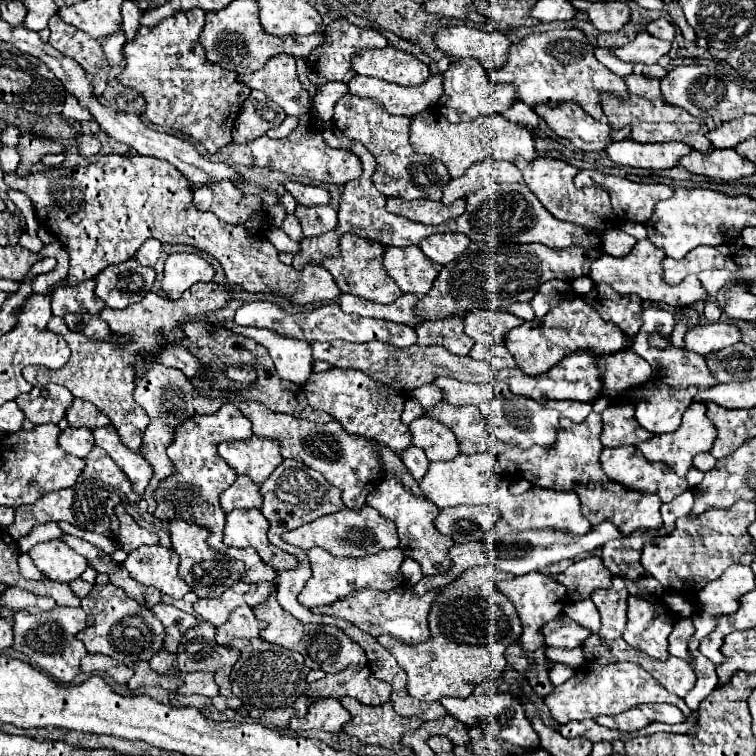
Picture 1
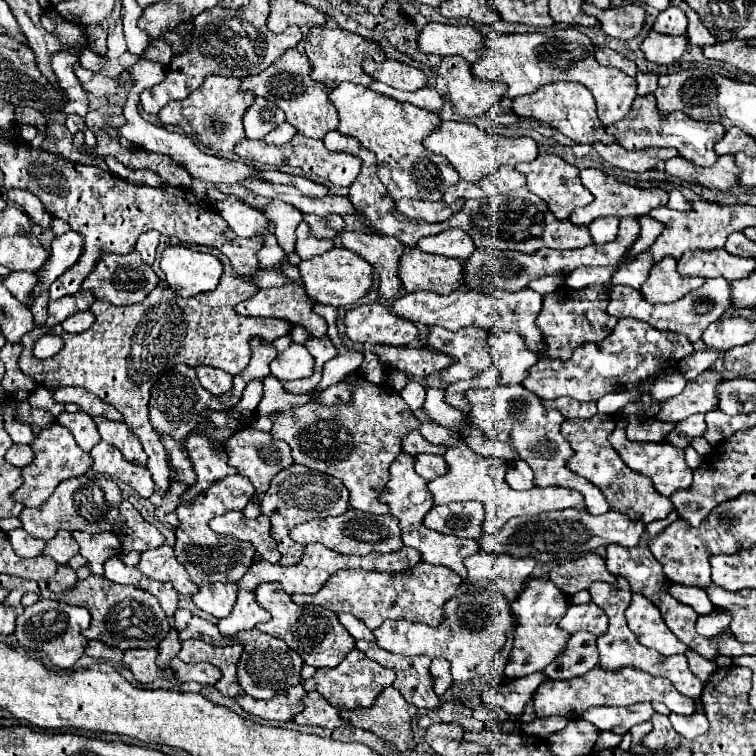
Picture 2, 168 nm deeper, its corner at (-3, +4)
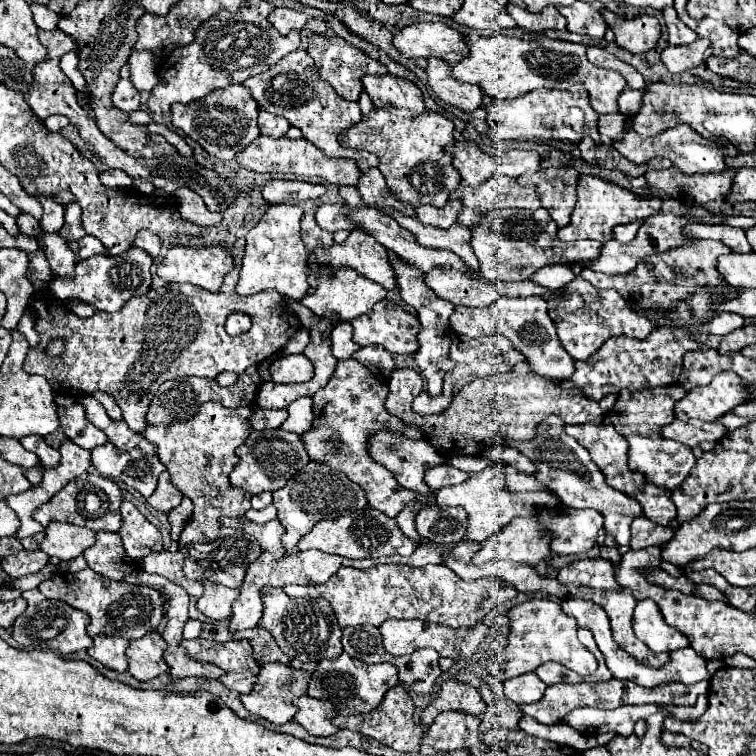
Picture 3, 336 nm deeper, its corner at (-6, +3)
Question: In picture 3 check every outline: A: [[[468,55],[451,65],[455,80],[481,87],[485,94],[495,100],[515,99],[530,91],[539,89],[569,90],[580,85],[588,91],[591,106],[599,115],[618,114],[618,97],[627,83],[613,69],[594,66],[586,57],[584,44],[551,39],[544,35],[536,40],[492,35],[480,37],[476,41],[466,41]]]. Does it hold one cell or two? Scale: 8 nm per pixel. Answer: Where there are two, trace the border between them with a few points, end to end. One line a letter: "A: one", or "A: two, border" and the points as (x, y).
A: one

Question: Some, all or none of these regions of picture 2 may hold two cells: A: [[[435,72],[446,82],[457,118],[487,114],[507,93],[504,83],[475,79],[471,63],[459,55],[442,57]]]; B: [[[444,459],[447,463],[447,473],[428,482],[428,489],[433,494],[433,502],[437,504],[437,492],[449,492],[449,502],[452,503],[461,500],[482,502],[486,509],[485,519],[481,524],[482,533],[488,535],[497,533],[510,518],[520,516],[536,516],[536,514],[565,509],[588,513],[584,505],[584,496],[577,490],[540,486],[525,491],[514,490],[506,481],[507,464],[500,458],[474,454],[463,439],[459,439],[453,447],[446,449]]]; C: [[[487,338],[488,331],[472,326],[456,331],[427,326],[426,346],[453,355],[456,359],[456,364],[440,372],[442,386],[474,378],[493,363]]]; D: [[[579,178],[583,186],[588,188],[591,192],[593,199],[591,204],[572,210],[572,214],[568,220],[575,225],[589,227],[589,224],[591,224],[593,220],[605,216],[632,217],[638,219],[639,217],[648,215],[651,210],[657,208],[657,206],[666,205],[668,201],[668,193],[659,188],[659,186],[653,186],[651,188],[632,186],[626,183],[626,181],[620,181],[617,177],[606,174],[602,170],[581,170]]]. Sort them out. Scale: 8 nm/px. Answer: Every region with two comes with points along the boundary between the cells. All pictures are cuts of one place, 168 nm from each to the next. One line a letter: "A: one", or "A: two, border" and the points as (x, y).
A: one
B: one
C: one
D: one

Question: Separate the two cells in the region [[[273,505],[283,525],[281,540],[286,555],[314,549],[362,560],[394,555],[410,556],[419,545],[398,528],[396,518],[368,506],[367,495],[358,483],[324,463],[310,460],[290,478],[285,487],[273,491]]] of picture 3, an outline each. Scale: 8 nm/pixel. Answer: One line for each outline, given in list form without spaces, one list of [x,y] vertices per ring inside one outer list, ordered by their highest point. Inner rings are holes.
[[[310,460],[300,472],[290,478],[285,487],[273,491],[273,505],[277,510],[277,518],[283,525],[284,534],[281,540],[286,549],[286,555],[292,555],[299,552],[298,541],[319,521],[351,515],[365,509],[368,506],[368,500],[362,487],[354,483],[354,480],[350,480],[345,473],[324,463]]]
[[[366,506],[365,509],[351,515],[319,521],[298,541],[297,548],[299,551],[314,549],[349,559],[362,560],[394,555],[410,556],[418,545],[417,541],[406,537],[405,532],[398,528],[396,518],[382,514],[382,511],[377,511],[371,506]]]

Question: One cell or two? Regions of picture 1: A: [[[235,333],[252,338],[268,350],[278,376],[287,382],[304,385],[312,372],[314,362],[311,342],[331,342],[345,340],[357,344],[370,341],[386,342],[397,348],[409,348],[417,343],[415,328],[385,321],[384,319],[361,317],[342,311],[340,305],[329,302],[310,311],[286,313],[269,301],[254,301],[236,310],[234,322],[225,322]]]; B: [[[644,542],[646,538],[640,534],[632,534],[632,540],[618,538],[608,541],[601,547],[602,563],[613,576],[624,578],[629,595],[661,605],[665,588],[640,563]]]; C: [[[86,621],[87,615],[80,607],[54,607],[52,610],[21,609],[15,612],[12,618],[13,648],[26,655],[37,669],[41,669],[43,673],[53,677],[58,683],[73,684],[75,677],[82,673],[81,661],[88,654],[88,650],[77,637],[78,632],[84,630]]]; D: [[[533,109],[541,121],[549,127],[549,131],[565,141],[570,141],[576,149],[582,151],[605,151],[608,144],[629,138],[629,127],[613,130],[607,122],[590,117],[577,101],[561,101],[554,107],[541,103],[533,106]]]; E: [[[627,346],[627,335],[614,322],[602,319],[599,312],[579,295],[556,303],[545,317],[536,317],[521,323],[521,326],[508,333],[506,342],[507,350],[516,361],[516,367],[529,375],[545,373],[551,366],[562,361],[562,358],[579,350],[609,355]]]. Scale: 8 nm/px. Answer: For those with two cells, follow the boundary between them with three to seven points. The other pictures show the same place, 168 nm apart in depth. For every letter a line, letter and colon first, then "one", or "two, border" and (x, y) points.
A: two, border (233, 322), (242, 326), (263, 327), (281, 336), (294, 337), (309, 343)
B: one
C: one
D: one
E: one

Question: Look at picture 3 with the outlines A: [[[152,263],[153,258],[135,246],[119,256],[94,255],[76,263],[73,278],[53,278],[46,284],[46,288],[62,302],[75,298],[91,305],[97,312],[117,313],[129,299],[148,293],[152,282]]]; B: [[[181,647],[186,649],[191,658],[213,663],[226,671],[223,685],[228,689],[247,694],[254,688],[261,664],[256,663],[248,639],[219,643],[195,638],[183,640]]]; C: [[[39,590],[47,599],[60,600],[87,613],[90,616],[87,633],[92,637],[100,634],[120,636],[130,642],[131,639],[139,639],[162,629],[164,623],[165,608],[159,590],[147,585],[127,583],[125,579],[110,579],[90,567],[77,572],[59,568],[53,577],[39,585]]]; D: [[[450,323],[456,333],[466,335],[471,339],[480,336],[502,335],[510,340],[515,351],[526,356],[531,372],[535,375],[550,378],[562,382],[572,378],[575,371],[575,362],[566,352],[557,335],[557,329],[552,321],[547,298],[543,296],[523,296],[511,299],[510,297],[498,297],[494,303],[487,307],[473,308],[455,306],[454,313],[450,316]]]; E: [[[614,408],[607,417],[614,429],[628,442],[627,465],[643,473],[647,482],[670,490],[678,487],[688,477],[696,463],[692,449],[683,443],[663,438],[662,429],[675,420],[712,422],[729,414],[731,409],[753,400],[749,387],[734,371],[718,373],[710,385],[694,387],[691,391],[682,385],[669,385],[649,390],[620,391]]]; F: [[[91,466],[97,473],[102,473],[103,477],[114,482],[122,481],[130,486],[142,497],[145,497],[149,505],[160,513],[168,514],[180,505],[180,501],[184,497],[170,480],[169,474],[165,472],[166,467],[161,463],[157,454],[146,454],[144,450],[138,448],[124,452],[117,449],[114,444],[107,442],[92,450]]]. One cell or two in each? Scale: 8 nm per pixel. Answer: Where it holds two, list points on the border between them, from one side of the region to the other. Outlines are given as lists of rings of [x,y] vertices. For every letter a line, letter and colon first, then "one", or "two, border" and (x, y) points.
A: one
B: one
C: one
D: one
E: two, border (688, 391), (674, 406), (675, 419)
F: two, border (164, 472), (159, 475), (156, 486), (148, 499)

